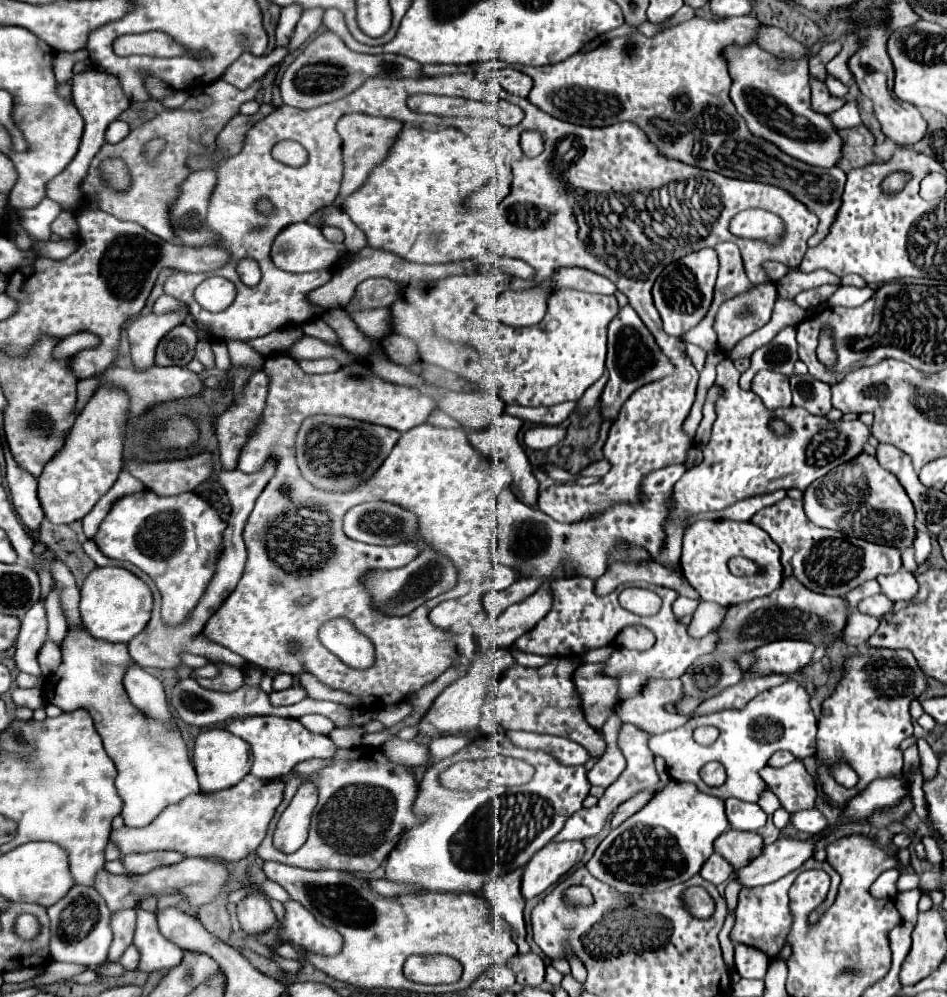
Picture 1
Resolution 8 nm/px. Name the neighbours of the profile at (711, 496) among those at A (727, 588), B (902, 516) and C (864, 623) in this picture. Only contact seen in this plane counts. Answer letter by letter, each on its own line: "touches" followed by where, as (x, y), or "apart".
A: touches (681, 546)
B: touches (842, 464)
C: apart

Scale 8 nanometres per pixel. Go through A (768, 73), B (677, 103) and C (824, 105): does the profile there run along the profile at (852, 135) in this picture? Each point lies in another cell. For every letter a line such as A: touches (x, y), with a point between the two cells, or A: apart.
A: touches (840, 147)
B: touches (841, 169)
C: apart

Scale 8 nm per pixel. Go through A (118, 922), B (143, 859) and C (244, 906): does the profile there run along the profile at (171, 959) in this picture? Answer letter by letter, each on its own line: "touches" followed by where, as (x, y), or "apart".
A: touches (135, 926)
B: apart
C: apart

